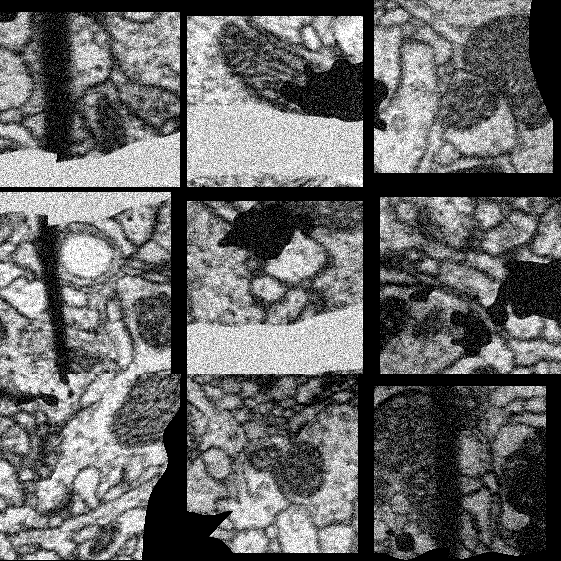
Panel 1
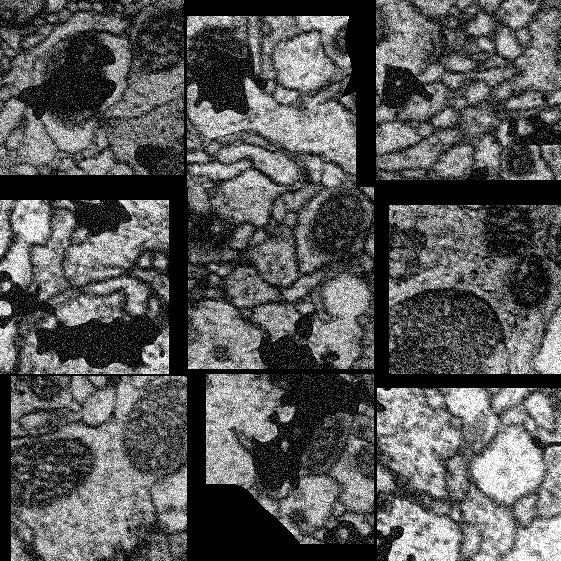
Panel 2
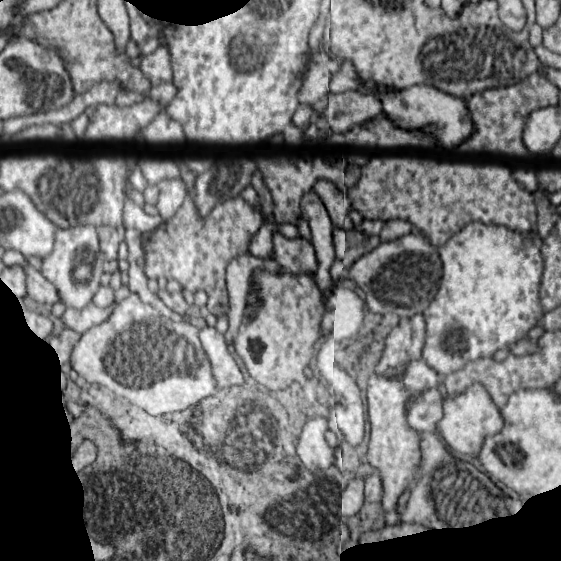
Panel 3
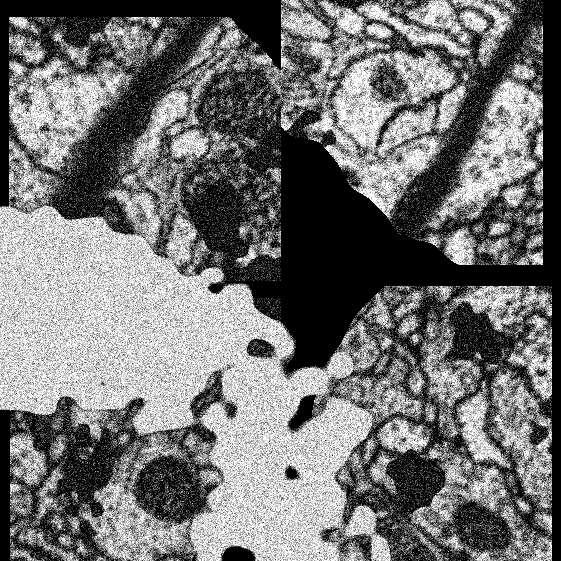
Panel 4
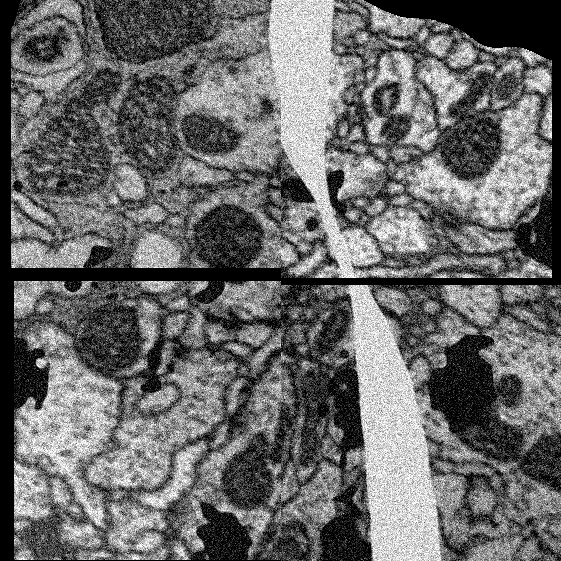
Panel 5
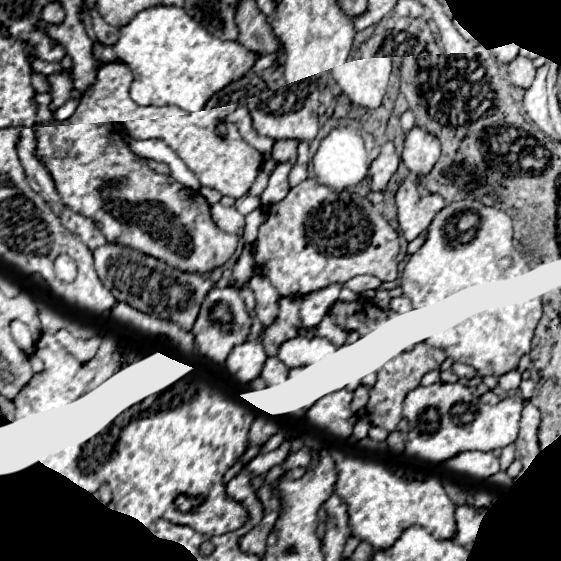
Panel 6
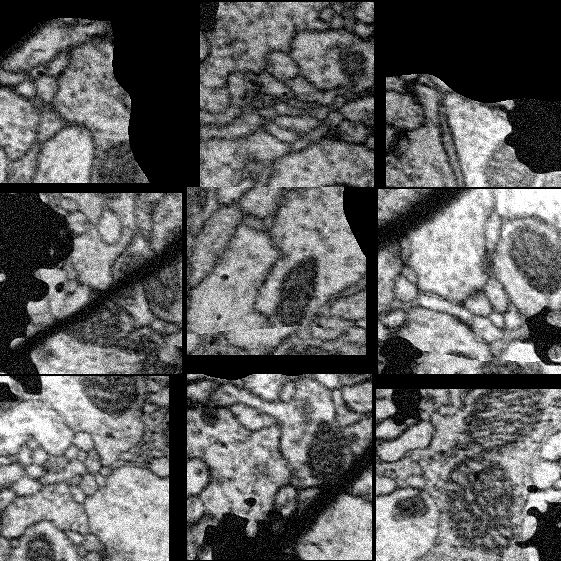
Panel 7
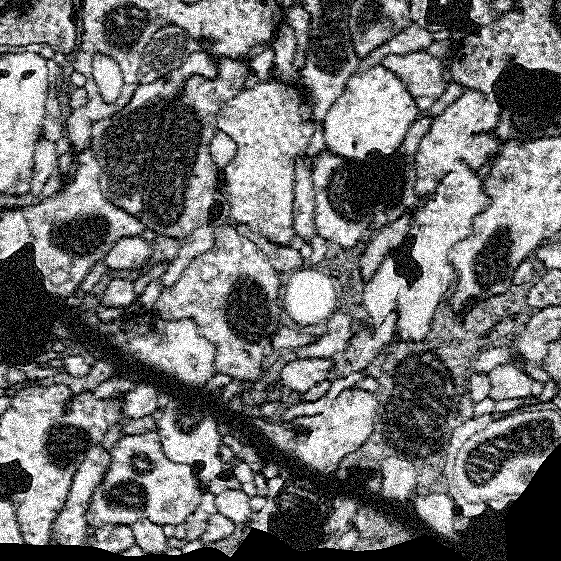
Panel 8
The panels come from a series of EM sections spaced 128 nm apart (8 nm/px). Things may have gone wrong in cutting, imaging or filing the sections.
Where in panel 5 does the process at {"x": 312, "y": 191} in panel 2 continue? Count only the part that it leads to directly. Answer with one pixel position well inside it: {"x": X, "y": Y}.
{"x": 193, "y": 338}

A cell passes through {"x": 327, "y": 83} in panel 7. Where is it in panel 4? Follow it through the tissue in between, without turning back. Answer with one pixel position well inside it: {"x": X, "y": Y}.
{"x": 24, "y": 459}

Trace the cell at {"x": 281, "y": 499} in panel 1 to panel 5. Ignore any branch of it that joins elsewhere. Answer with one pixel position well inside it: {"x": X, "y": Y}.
{"x": 409, "y": 117}

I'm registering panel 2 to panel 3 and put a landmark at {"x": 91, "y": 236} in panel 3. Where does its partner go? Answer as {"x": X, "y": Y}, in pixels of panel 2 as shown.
{"x": 360, "y": 444}

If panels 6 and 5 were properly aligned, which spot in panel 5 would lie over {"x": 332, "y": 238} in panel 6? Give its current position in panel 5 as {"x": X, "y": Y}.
{"x": 242, "y": 250}

